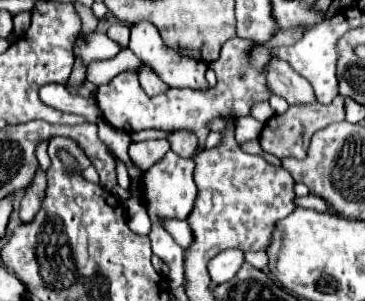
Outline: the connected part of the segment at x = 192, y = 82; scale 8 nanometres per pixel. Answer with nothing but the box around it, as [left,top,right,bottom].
[129,22,209,90]

